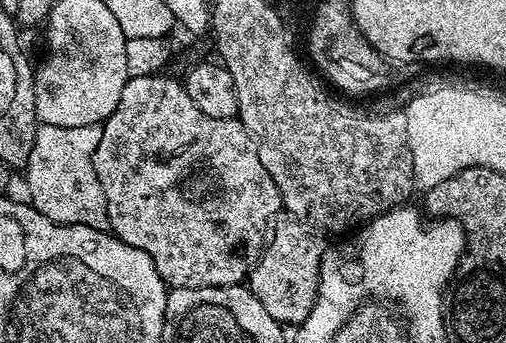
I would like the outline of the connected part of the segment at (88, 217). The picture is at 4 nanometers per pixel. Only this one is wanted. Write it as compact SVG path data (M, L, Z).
M37 125L30 163L32 179L28 182L27 197L30 199L30 205L42 216L66 226L109 229L106 196L102 192L102 184L98 184L98 176L92 167L92 157L98 148L99 139L99 125L82 128Z

